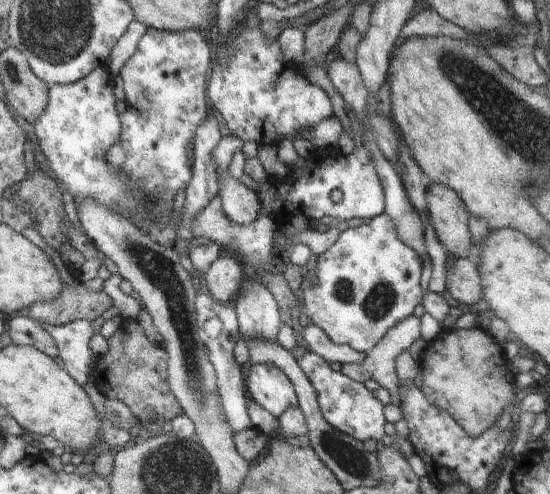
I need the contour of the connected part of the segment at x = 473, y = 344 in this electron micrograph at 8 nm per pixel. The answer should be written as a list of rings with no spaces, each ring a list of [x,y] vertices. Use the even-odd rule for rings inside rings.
[[[482,327],[442,329],[439,335],[426,342],[424,351],[417,357],[423,373],[420,389],[426,399],[434,407],[449,414],[470,437],[480,437],[480,434],[483,434],[485,430],[496,426],[496,421],[504,409],[513,404],[518,405],[521,395],[514,392],[516,388],[515,375],[508,367],[508,361],[502,357],[499,345],[494,342],[492,335]]]

